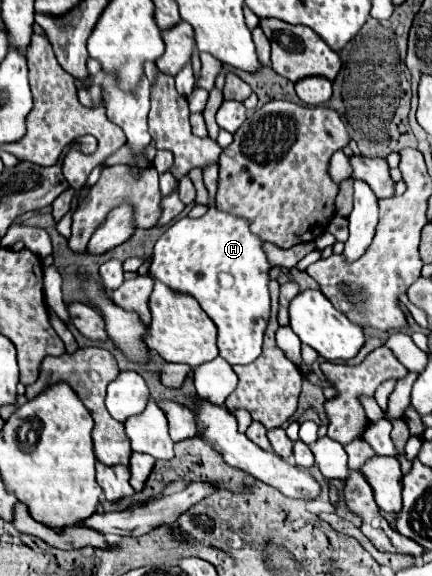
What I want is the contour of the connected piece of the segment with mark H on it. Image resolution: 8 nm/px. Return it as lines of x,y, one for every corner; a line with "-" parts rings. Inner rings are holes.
209,208
205,216
193,220
189,216
177,220
155,244
151,276
169,286
171,290
191,294
205,314
215,322
219,330
219,356
223,356
229,364
249,364
261,354
263,332
269,320
269,272
271,264
265,258
261,248
261,240
251,234
249,224
243,218
231,216
227,212
219,212
217,208

